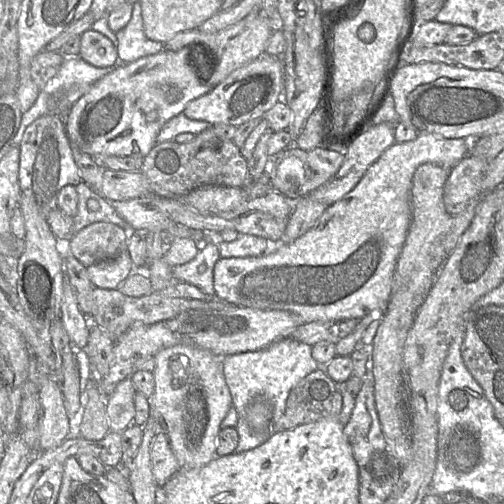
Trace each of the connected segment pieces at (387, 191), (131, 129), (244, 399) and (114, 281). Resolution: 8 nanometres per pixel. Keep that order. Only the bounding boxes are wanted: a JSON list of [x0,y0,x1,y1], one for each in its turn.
[[213,133,471,323],[64,44,213,158],[222,338,326,453],[86,253,134,289]]

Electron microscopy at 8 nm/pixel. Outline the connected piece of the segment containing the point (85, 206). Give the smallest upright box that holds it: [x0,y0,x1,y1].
[73,181,131,234]

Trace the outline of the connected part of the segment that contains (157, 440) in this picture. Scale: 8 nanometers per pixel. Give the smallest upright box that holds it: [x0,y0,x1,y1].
[150,432,181,488]

